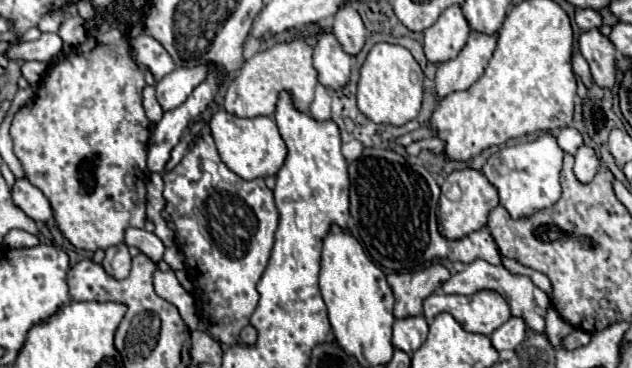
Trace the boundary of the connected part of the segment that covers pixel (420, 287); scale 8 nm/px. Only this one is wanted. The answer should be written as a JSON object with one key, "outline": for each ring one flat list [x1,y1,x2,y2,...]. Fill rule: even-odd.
{"outline":[[432,264,420,272,394,272,388,276,388,284,394,292,394,316,410,318,422,314,422,302,434,294,444,280,450,278,450,272,442,264]]}

